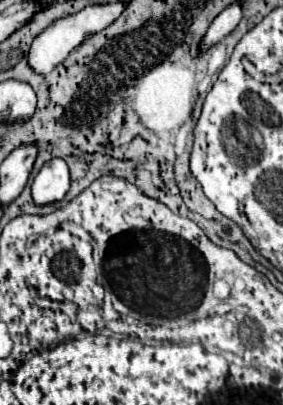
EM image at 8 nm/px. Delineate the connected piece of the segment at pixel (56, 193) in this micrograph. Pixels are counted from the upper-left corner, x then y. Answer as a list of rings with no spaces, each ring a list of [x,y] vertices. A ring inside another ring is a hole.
[[[62,159],[48,161],[32,181],[32,199],[36,205],[62,201],[70,189],[68,167]]]

